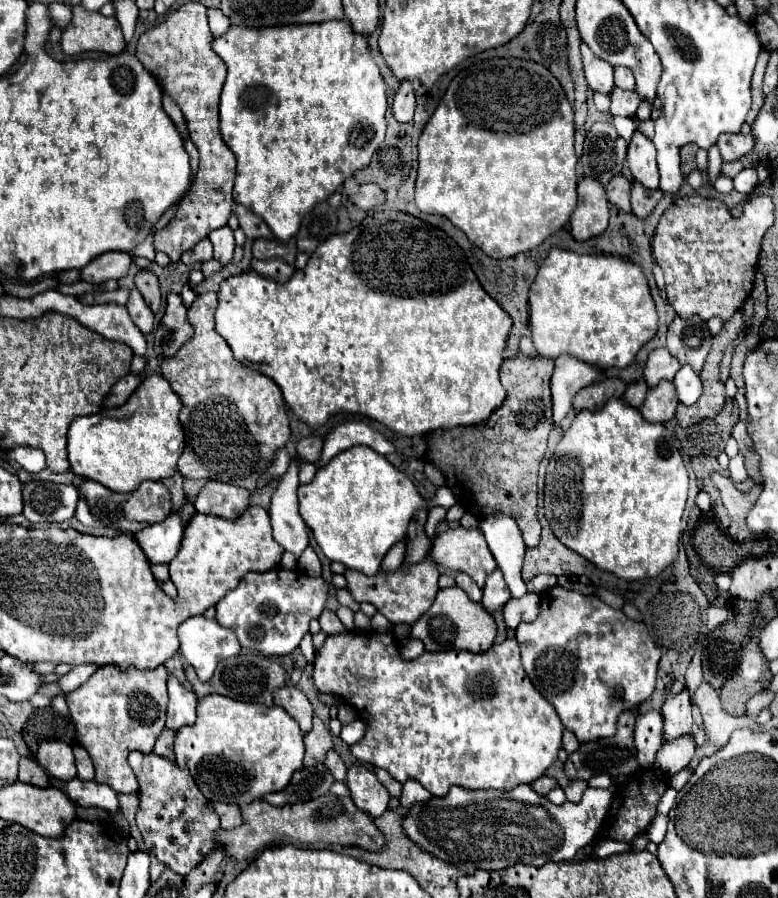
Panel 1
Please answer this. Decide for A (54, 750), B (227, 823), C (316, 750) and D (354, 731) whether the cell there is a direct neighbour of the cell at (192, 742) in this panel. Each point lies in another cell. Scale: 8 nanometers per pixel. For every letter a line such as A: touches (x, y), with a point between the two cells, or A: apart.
A: apart
B: touches (228, 802)
C: touches (304, 750)
D: apart

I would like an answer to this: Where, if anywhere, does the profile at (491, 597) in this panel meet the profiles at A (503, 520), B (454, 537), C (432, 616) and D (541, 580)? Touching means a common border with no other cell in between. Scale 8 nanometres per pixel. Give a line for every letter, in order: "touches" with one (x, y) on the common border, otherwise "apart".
A: touches (503, 578)
B: touches (487, 577)
C: touches (486, 608)
D: apart

